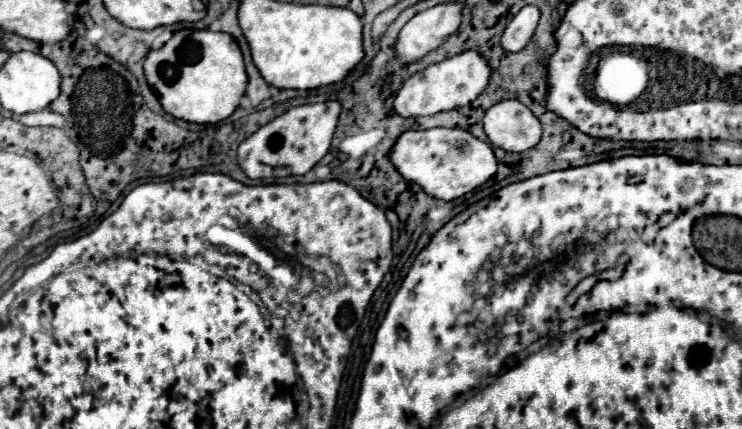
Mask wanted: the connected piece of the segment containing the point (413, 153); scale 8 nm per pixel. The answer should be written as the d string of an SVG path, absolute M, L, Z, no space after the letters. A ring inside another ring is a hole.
M428 128L428 130L408 130L400 134L400 138L394 142L390 150L390 160L403 178L410 183L419 184L420 188L439 200L450 202L454 198L460 198L476 188L480 188L484 182L488 182L496 174L496 156L490 148L490 144L478 140L466 130L460 128Z

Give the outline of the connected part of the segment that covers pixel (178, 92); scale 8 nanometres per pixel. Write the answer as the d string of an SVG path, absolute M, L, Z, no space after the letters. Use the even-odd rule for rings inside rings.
M180 30L158 50L146 56L146 80L156 92L162 108L174 118L198 124L218 124L240 104L248 76L238 44L226 32Z

